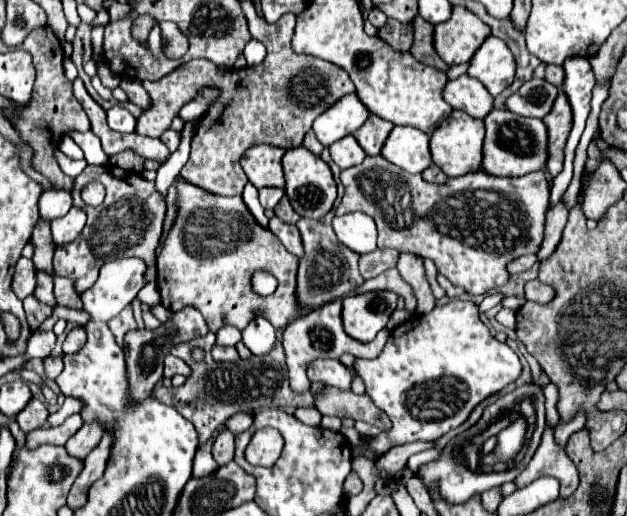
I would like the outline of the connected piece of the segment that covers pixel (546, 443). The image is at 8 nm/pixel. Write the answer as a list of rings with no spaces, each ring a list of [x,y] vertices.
[[[549,428],[543,434],[543,442],[541,442],[539,450],[535,452],[535,456],[531,458],[527,468],[513,482],[517,488],[523,488],[543,476],[559,478],[559,484],[561,484],[559,498],[569,498],[575,492],[575,488],[579,486],[579,474],[577,474],[575,464],[555,444],[553,432]]]

